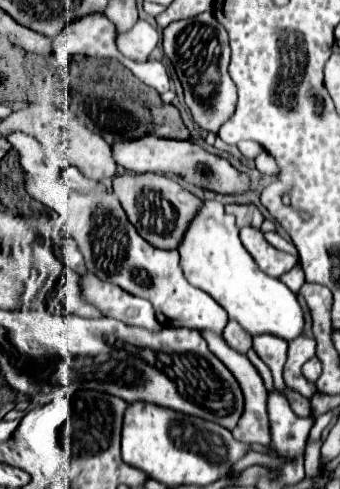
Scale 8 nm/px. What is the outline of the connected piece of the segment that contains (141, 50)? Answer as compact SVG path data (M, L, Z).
M138 21L134 29L126 35L118 35L118 49L122 55L126 55L132 61L148 61L150 53L160 43L160 33L154 25L146 21Z

